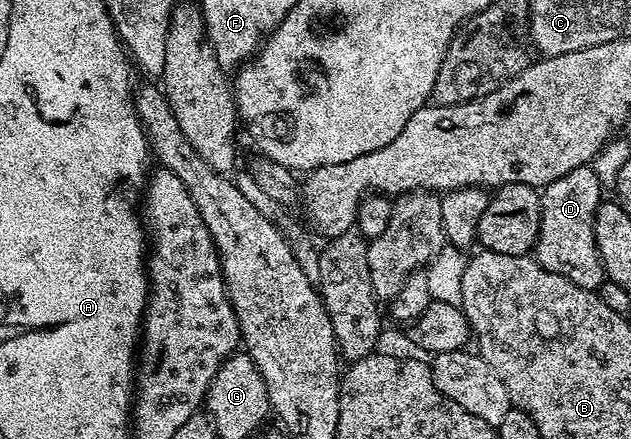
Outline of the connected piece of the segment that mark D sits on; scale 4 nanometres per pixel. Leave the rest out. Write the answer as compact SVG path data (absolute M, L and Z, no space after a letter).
M588 164L581 168L573 168L573 172L565 172L557 180L553 180L541 190L541 224L539 235L533 247L533 257L539 261L541 268L549 272L557 272L557 276L565 276L577 288L598 291L599 285L605 281L603 261L597 252L595 239L595 217L599 203L604 201L603 186L599 183L599 174L594 165Z

